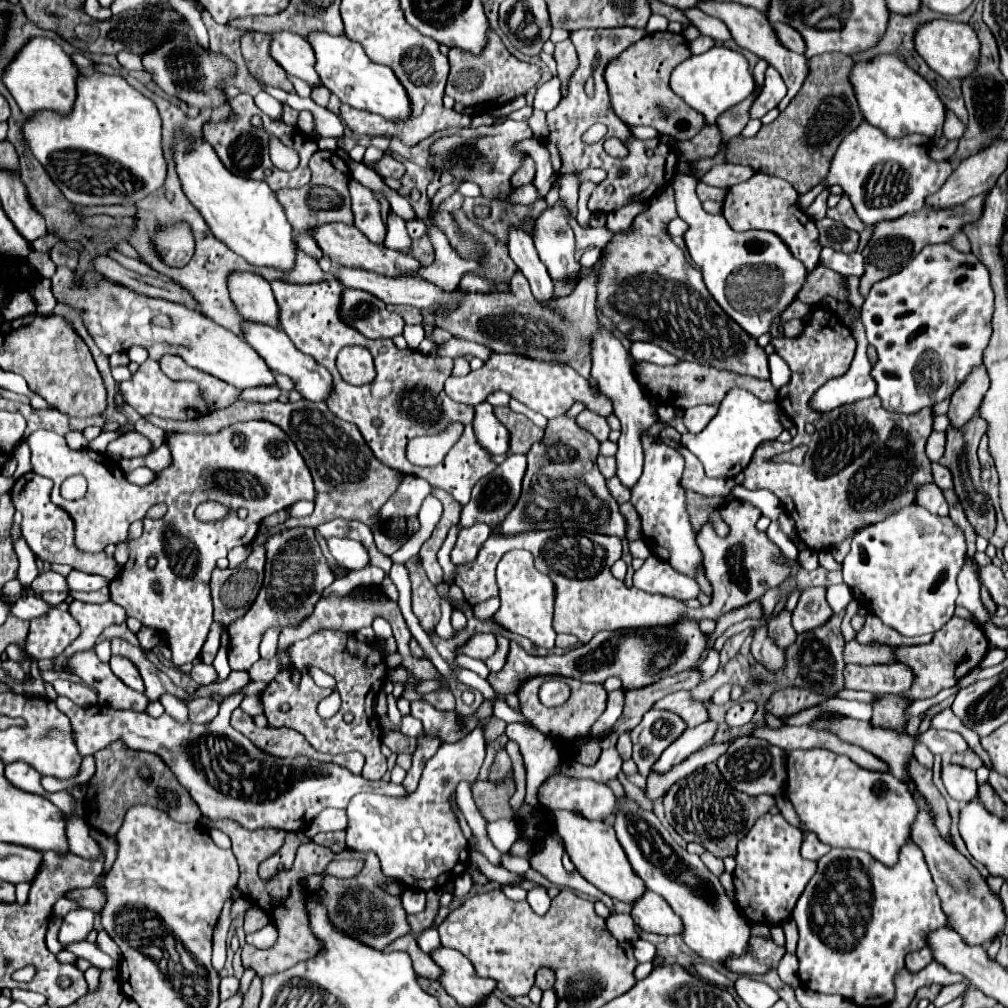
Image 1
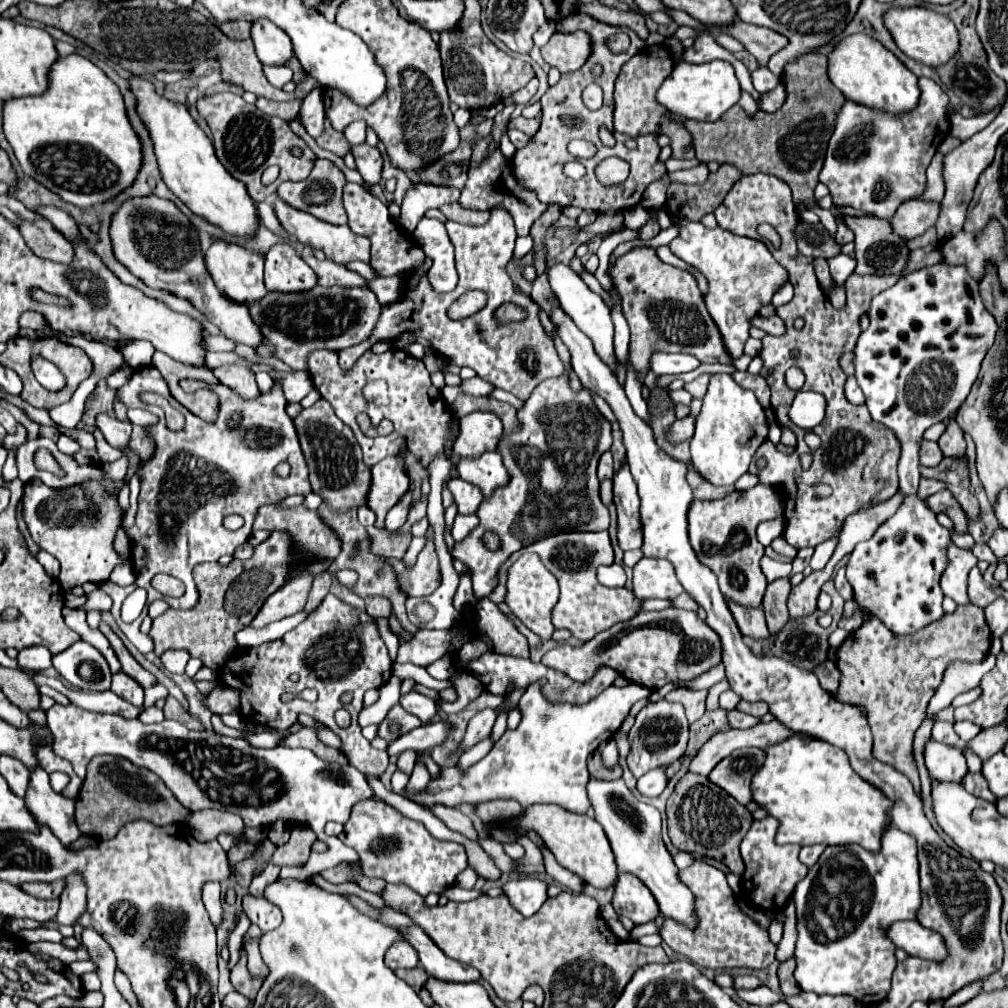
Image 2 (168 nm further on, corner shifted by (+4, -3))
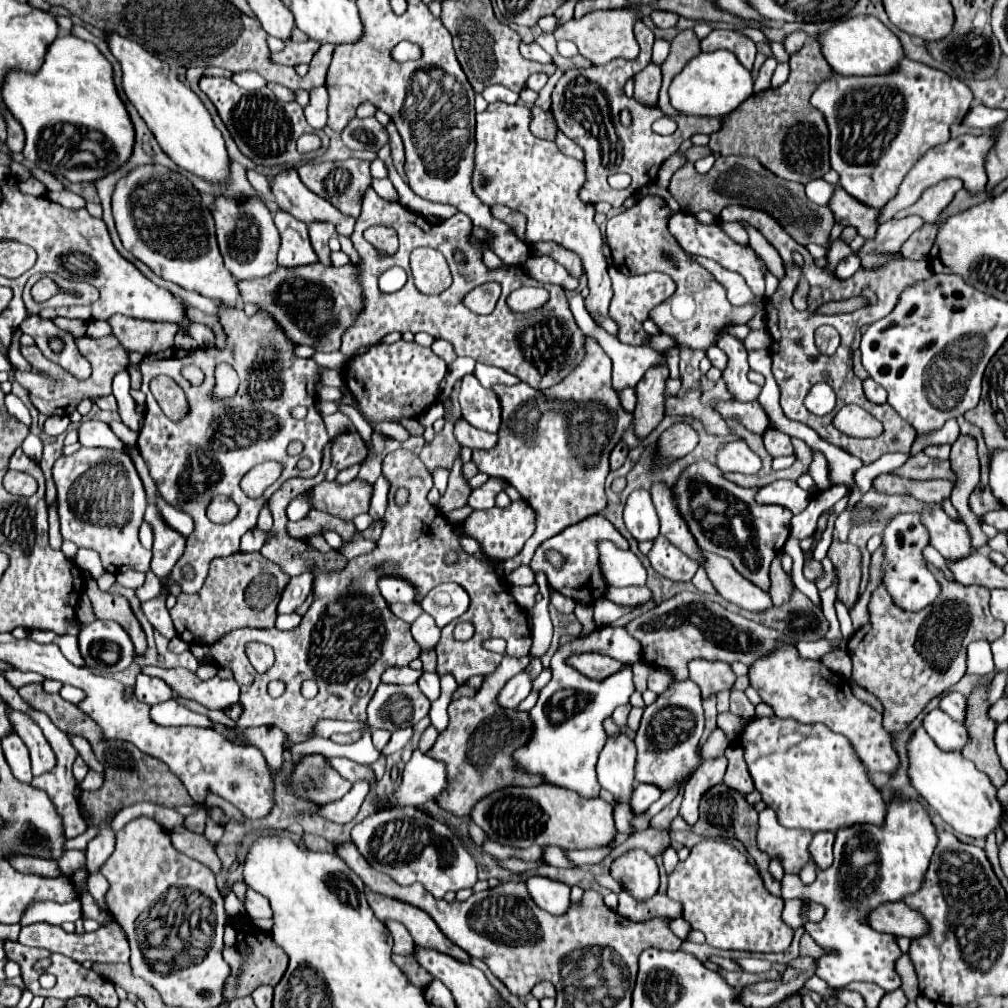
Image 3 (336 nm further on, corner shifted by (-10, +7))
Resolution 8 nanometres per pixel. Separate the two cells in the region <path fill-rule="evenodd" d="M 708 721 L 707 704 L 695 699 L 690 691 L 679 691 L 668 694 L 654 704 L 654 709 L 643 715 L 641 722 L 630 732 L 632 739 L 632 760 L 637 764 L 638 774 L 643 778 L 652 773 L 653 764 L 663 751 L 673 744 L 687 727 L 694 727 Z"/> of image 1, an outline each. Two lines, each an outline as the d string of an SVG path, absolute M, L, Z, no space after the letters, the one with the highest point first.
M679 691L668 694L654 704L654 709L675 712L687 724L694 727L708 721L707 704L695 699L690 691Z
M658 709L646 712L641 722L630 732L632 760L637 764L638 774L643 778L649 777L655 761L686 728L685 721L675 712Z

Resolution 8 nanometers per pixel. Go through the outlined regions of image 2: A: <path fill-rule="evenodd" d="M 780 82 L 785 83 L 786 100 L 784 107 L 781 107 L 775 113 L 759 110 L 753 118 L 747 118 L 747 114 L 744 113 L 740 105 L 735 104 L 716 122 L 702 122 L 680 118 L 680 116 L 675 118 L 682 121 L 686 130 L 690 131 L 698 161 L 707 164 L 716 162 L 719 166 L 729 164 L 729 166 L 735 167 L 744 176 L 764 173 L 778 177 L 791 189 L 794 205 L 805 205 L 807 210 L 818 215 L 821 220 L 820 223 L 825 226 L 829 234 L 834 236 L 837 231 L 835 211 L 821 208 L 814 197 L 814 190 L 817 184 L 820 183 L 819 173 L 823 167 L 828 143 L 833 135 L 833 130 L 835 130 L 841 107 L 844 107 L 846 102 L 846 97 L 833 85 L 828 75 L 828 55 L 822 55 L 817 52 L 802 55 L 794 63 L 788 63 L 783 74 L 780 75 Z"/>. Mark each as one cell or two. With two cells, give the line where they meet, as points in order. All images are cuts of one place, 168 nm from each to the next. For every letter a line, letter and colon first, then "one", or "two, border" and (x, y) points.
A: one

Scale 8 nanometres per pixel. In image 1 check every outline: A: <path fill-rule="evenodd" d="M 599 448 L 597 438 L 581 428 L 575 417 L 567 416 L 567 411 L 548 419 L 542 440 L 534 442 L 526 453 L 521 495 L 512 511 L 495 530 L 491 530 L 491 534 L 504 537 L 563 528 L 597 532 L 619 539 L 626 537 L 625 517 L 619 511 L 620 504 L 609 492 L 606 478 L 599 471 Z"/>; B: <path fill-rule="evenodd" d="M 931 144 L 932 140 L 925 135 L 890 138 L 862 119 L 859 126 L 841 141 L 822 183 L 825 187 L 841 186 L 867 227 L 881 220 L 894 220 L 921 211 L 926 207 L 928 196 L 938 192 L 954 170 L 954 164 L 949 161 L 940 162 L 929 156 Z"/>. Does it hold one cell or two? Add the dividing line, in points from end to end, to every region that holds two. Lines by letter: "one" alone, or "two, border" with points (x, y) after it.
A: one
B: one

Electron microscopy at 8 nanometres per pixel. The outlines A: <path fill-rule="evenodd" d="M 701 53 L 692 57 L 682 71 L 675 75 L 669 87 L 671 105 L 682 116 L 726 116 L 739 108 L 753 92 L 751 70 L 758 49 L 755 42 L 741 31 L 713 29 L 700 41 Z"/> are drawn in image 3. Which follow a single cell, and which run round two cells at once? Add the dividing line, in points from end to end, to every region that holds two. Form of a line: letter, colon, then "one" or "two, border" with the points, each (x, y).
A: two, border (702, 52), (726, 49), (741, 65), (750, 71)

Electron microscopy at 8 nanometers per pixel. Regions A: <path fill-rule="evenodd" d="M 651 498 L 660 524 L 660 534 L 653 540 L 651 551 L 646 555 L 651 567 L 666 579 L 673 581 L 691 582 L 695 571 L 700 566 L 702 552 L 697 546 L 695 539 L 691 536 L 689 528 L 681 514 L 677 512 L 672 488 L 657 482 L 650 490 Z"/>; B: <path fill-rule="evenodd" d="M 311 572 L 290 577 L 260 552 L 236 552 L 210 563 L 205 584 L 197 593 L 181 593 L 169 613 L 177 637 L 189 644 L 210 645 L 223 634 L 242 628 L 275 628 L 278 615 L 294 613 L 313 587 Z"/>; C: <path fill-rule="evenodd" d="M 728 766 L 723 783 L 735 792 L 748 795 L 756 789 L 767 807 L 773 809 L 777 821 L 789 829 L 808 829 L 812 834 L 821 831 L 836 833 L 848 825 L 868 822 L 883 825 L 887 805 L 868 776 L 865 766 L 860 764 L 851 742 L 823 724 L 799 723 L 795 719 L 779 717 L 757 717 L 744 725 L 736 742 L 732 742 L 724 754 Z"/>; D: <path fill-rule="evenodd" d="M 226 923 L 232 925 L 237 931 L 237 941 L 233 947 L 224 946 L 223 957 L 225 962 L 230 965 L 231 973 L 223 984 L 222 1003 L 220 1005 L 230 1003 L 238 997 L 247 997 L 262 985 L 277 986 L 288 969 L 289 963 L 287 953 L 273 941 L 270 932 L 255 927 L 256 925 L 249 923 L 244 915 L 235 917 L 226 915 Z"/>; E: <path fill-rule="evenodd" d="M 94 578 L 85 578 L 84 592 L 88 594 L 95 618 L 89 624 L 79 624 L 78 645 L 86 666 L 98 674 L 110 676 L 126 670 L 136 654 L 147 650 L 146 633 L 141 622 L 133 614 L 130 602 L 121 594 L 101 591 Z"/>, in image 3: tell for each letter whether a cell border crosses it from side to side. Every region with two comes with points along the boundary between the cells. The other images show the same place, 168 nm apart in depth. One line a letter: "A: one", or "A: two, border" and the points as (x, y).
A: two, border (660, 534), (680, 549), (699, 564)
B: two, border (290, 578), (286, 582), (278, 600), (276, 609), (278, 614)
C: two, border (735, 743), (742, 748), (744, 763), (755, 788)
D: one
E: two, border (95, 618), (117, 621), (130, 637), (136, 653)

